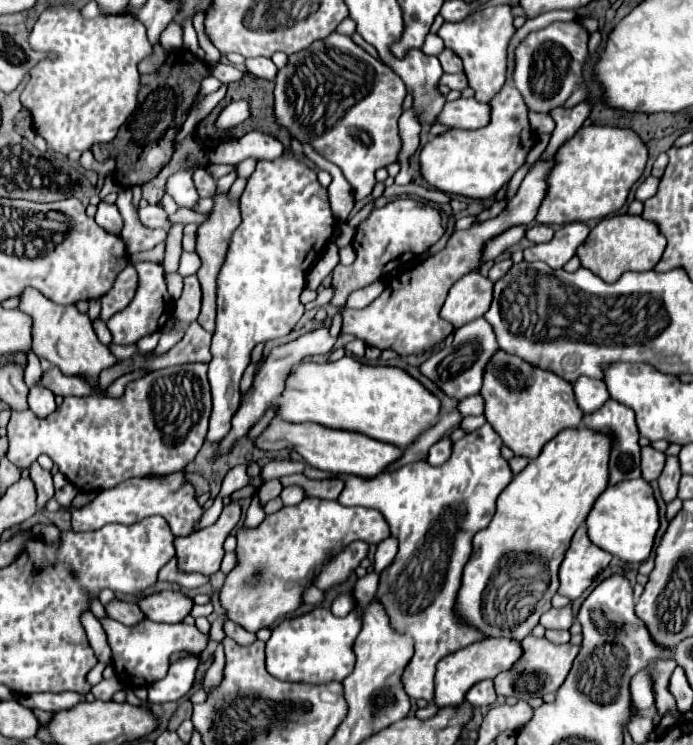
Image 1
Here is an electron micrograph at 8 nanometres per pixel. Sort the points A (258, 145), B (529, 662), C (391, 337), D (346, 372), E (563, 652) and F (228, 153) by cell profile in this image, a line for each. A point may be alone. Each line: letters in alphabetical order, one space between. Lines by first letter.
A F
B E
C
D

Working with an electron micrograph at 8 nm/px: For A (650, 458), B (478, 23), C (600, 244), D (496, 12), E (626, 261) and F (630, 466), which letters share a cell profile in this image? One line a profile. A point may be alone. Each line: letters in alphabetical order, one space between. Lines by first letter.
A
B D
C E
F

